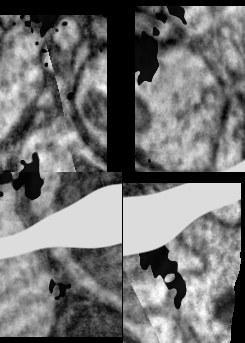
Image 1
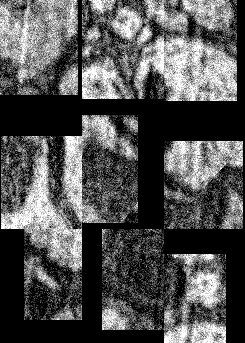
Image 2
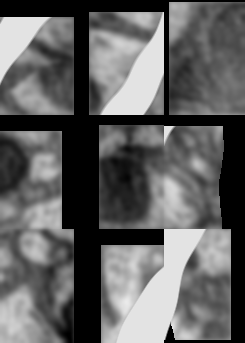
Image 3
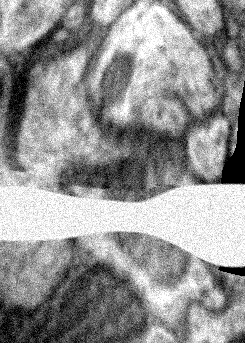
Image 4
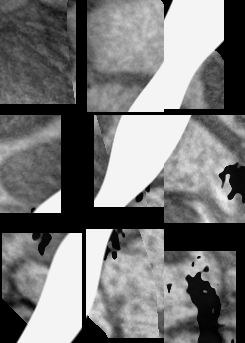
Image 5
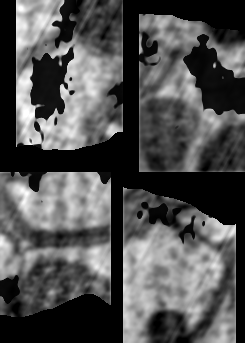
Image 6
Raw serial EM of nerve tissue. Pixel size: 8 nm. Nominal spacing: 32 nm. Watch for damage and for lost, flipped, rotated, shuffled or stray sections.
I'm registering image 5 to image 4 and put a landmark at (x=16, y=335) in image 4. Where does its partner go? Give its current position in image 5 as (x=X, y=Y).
(x=56, y=18)

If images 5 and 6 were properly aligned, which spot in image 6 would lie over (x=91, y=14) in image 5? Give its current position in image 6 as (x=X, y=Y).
(x=111, y=78)

